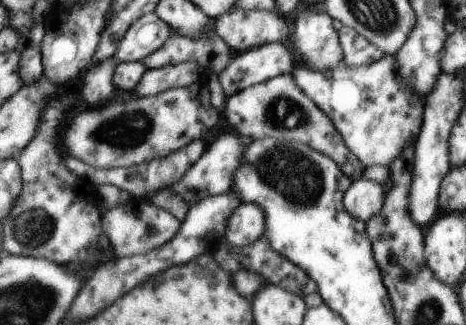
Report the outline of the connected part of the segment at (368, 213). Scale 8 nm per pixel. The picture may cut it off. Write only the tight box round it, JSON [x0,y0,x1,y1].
[345,179,386,220]

